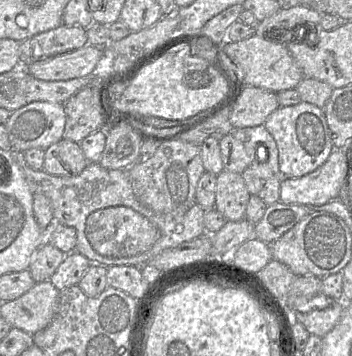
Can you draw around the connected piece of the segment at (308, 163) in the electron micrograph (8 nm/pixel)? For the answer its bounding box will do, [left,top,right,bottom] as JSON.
[263,101,334,178]

